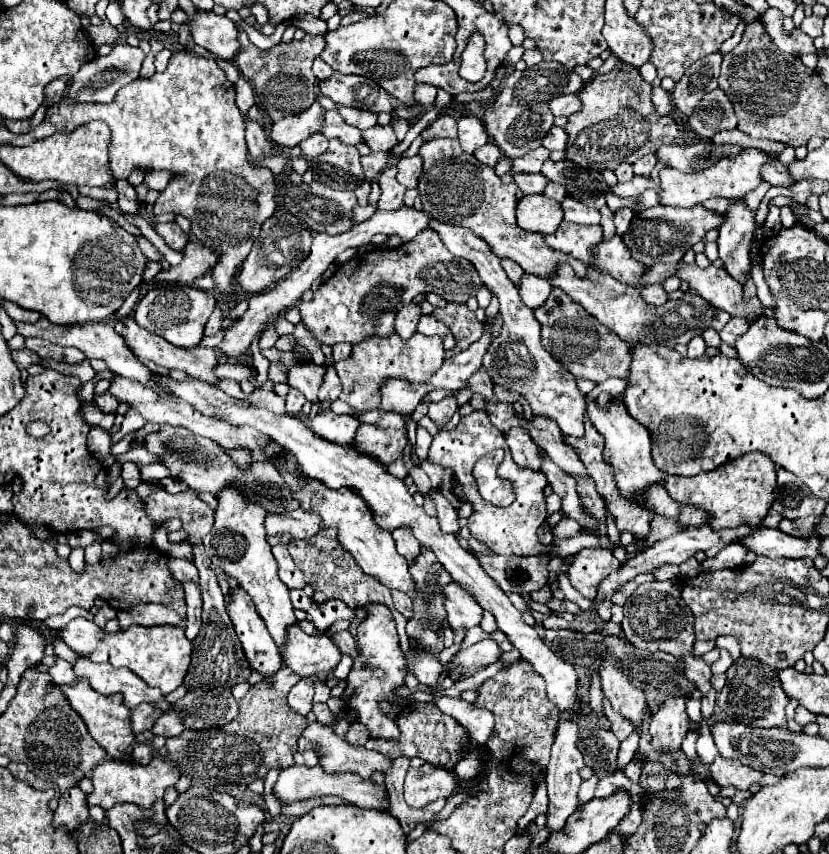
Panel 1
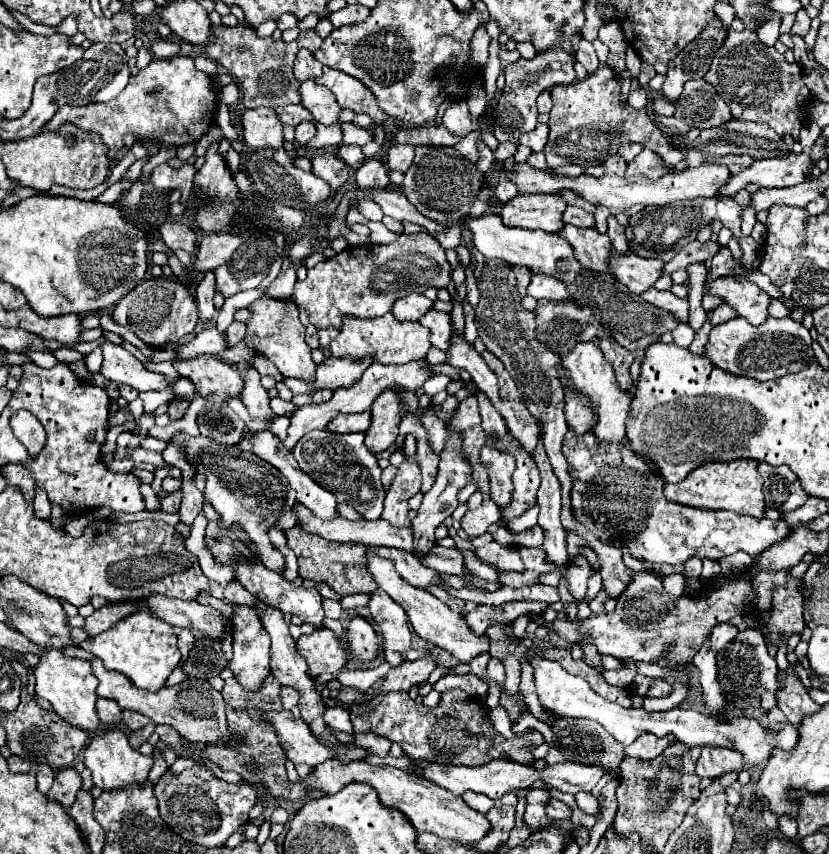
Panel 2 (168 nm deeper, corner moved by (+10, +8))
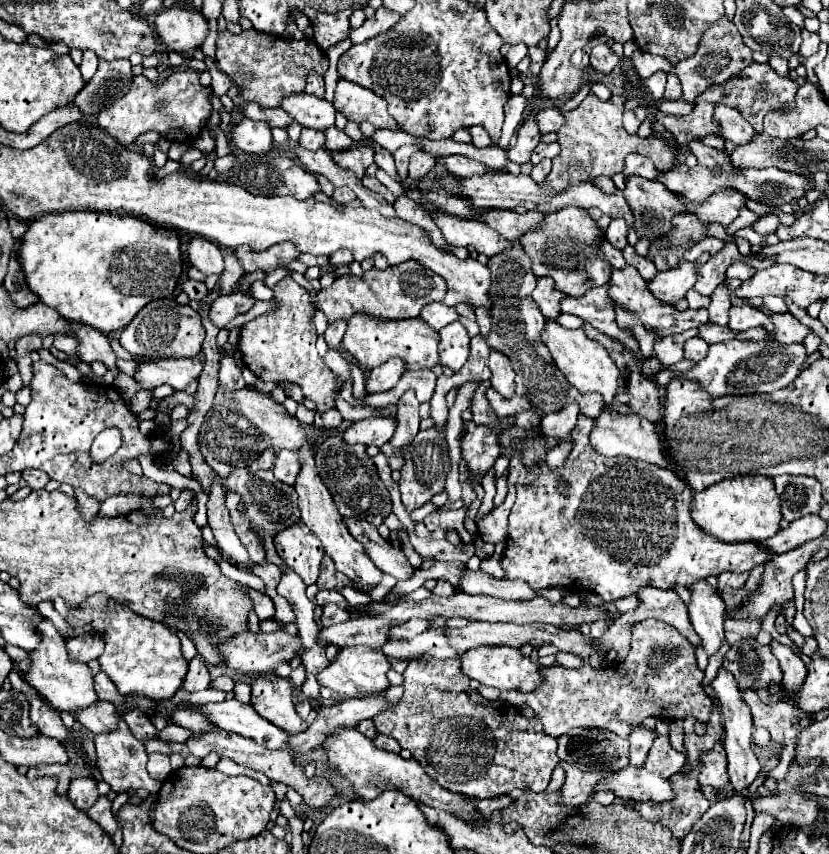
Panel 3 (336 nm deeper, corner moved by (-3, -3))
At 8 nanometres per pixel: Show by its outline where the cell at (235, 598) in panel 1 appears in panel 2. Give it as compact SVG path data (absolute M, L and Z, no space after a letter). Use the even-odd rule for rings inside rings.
M244 605L236 607L232 625L236 625L236 641L232 643L234 657L230 661L230 669L244 689L258 691L270 675L270 637L260 625L256 613Z

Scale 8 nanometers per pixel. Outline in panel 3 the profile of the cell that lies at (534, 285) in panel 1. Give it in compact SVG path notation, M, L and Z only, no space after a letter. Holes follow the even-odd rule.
M607 286L601 288L591 288L585 296L565 296L565 300L561 300L561 312L567 314L575 314L581 320L589 322L593 328L597 328L599 332L605 332L607 336L623 342L629 350L635 352L635 358L643 360L635 338L621 330L615 322L615 312L613 312L613 300L607 296Z

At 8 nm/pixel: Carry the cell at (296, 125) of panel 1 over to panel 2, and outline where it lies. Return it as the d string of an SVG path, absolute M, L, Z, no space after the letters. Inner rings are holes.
M268 107L246 109L242 113L242 127L244 127L244 143L248 147L278 149L284 143L282 121L278 121L276 113L272 113L272 109Z

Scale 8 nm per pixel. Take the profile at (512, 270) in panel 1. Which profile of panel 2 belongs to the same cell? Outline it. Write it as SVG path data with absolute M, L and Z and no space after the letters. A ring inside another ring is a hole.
M520 265L520 267L514 267L514 273L516 273L516 279L518 279L518 293L522 297L526 297L526 289L530 285L530 279L532 279L532 273L528 267Z

